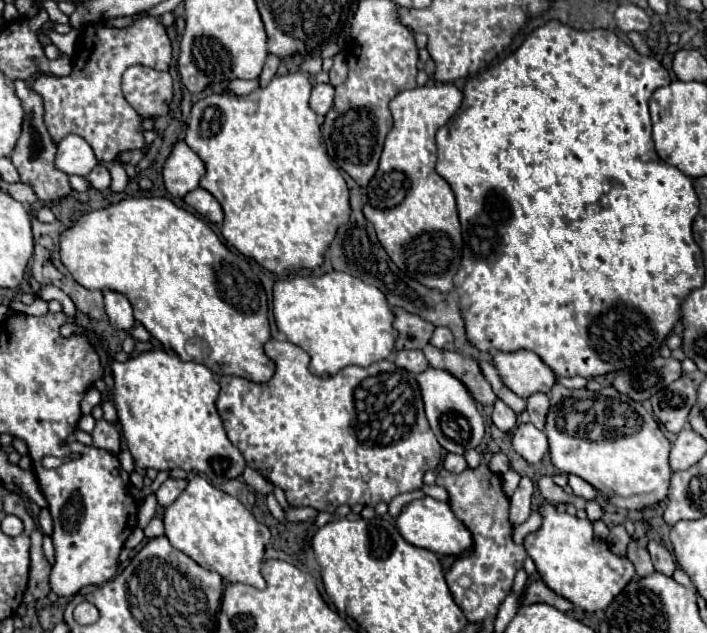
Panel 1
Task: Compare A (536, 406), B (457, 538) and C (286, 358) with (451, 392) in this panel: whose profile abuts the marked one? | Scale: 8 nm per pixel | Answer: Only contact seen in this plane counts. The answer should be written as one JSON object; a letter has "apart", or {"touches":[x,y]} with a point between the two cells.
{"A":"apart","B":"apart","C":{"touches":[425,415]}}

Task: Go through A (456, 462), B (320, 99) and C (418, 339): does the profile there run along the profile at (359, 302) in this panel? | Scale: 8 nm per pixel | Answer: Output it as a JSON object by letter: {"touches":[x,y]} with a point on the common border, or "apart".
{"A":"apart","B":"apart","C":{"touches":[394,328]}}

